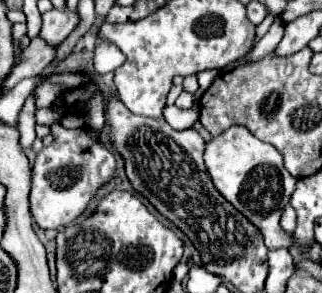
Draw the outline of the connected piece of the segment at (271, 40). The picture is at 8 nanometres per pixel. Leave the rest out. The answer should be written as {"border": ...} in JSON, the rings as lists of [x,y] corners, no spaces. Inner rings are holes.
{"border":[[[280,18],[274,21],[268,32],[263,36],[263,40],[253,48],[253,54],[251,54],[249,62],[255,62],[255,60],[263,58],[263,54],[267,54],[267,52],[277,48],[277,44],[281,42],[281,38],[284,35],[284,25],[282,23]]]}

